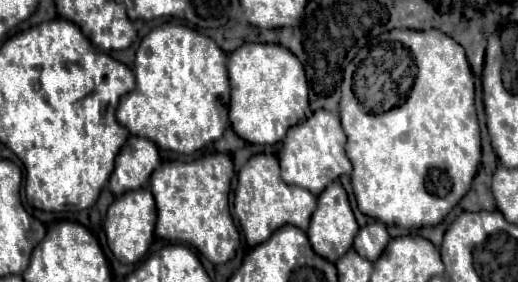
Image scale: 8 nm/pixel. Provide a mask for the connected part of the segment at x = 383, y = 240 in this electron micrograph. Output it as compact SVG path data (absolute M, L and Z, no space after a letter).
M371 222L367 226L363 226L353 242L353 248L357 254L363 254L363 258L367 258L369 262L375 262L379 258L379 254L385 250L389 242L389 234L383 222Z

